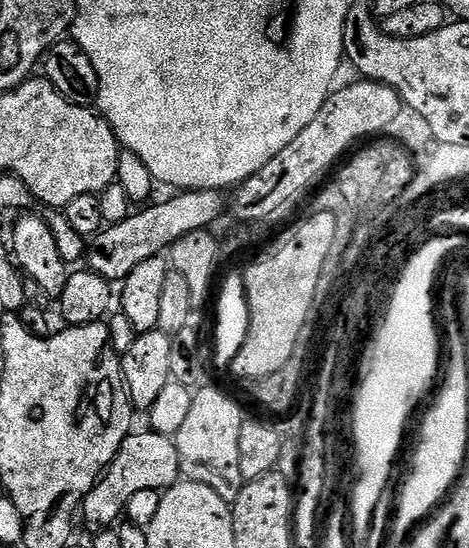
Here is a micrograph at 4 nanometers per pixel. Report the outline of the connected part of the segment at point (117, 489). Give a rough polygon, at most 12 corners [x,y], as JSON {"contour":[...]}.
{"contour":[[131,432],[88,491],[80,517],[121,518],[139,491],[180,480],[173,440]]}

